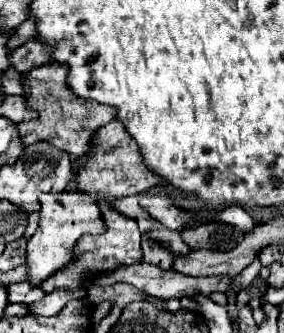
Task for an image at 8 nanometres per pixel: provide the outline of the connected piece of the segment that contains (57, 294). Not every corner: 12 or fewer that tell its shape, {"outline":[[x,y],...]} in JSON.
{"outline":[[55,289],[29,305],[31,313],[57,315],[87,289]]}

